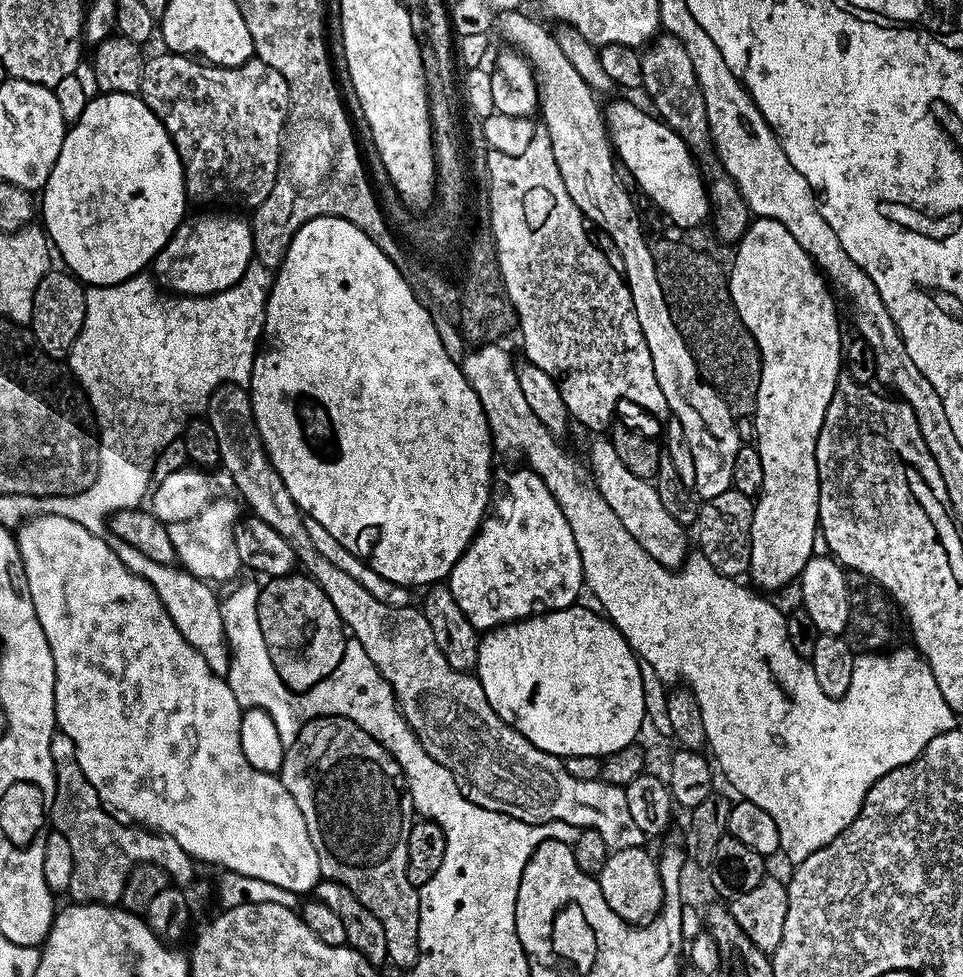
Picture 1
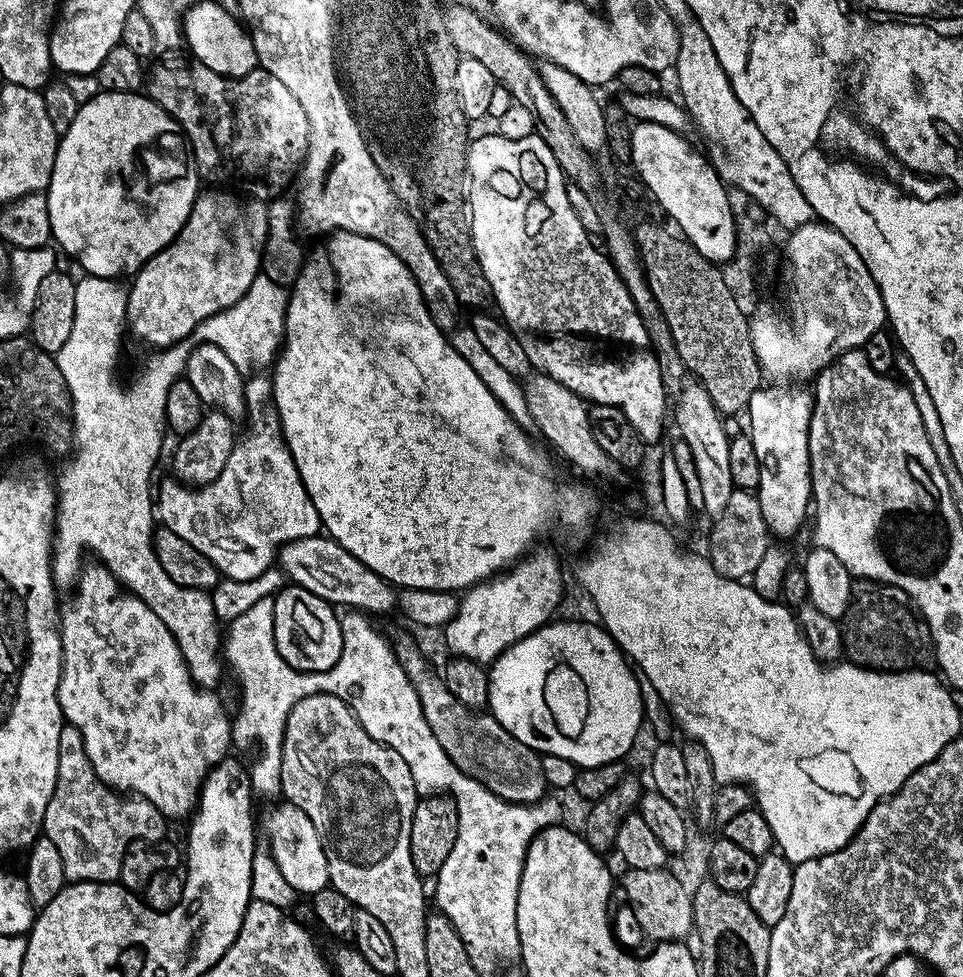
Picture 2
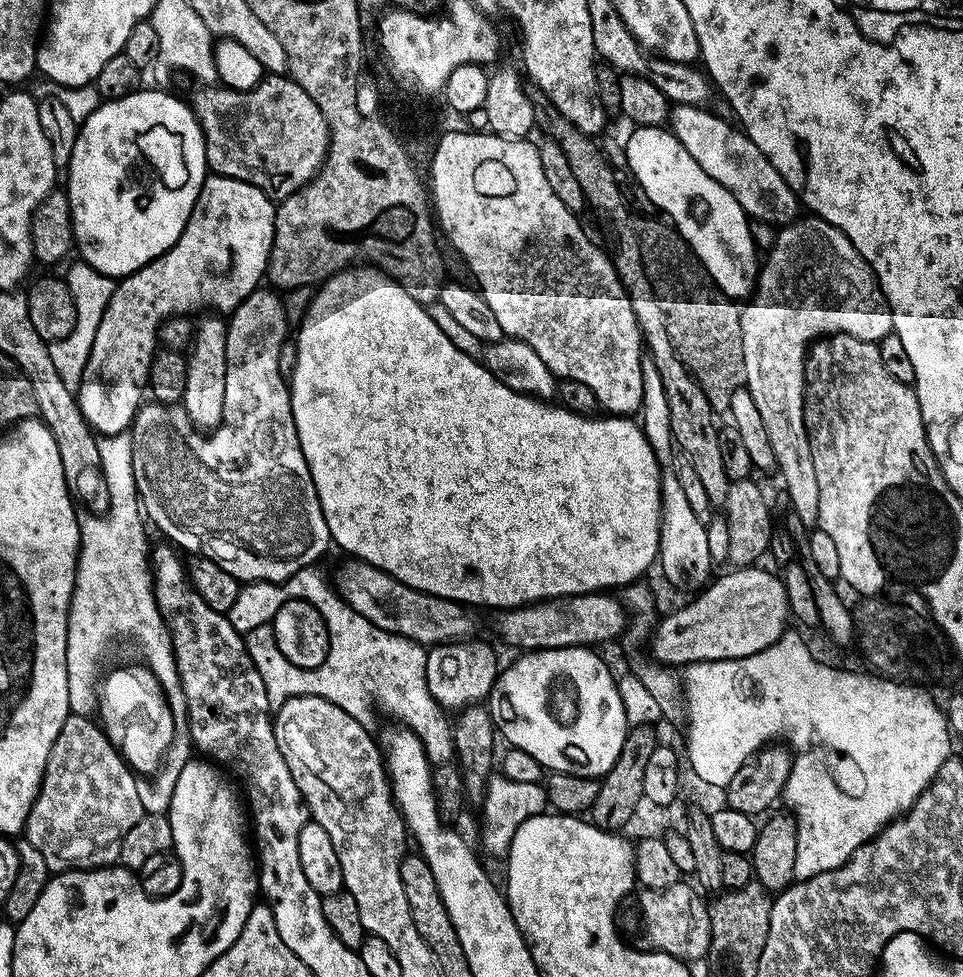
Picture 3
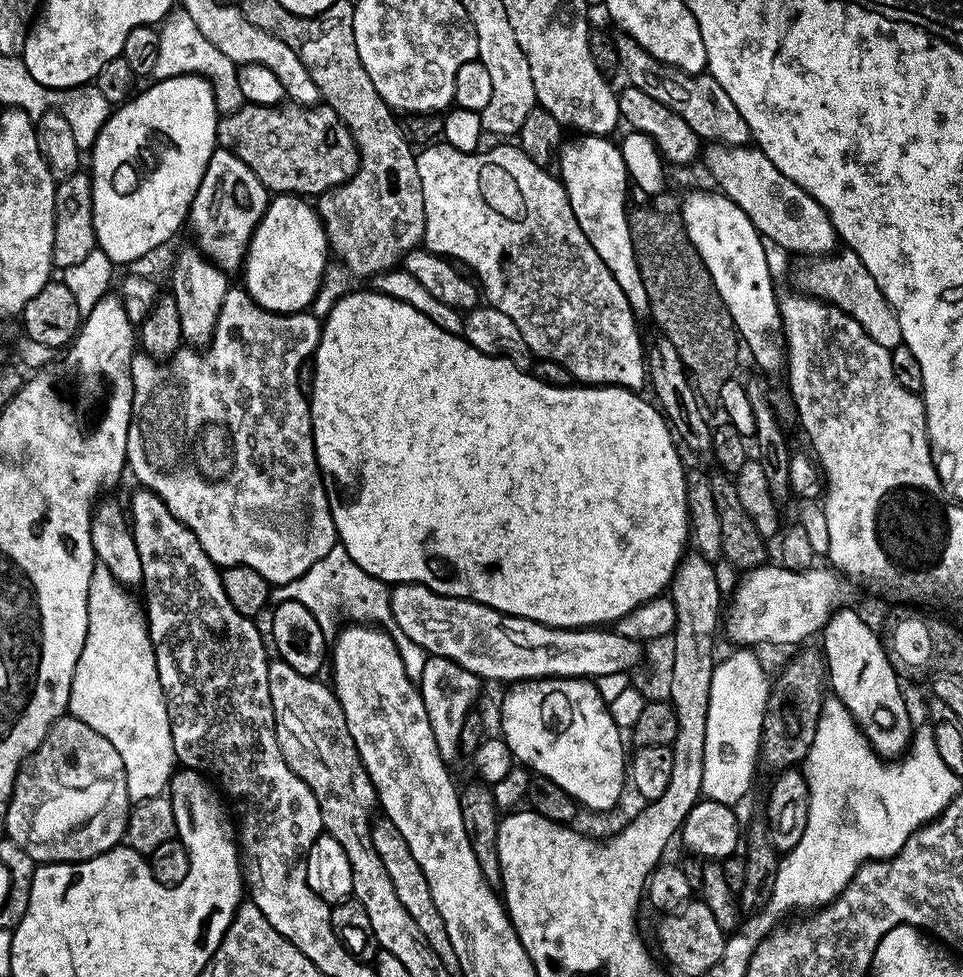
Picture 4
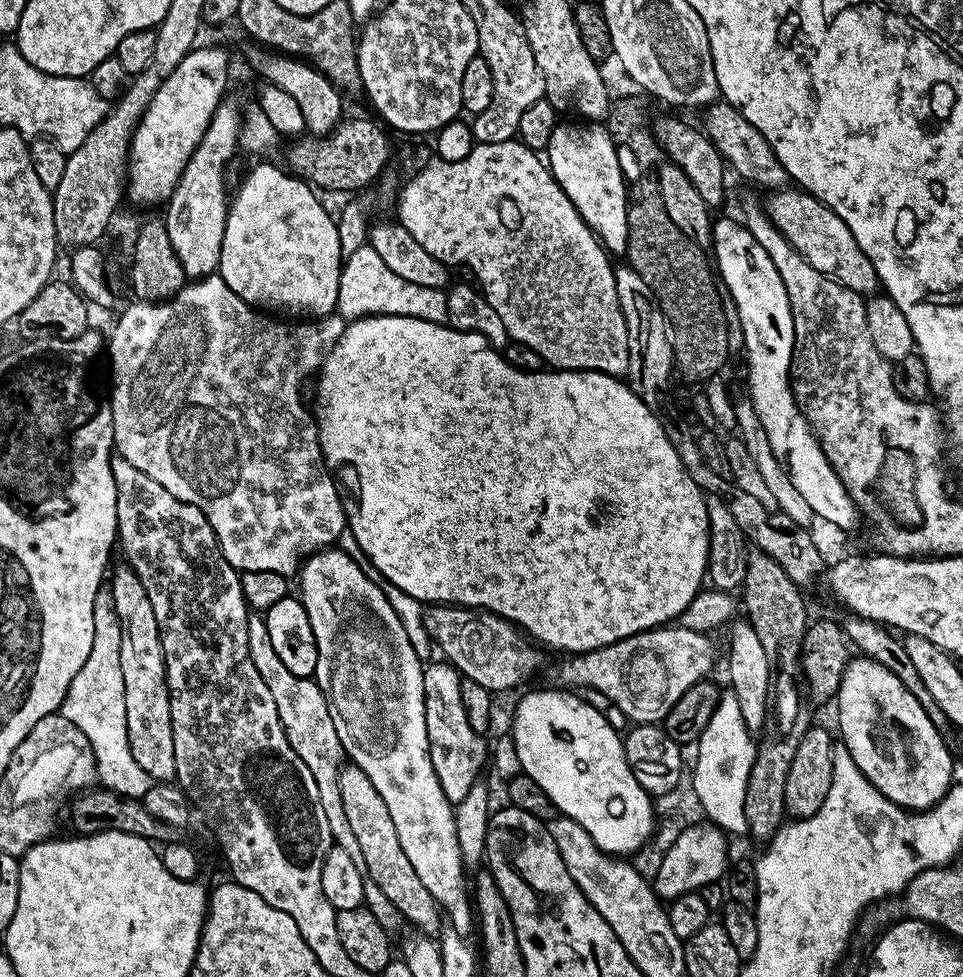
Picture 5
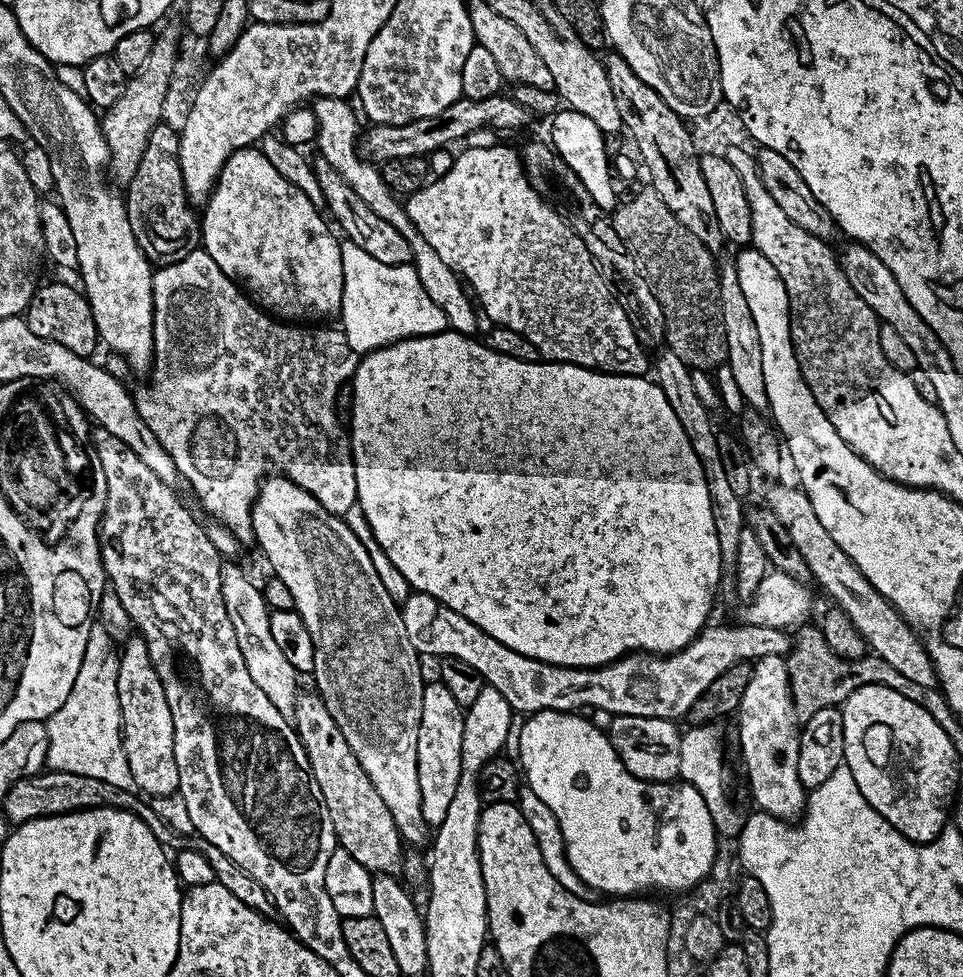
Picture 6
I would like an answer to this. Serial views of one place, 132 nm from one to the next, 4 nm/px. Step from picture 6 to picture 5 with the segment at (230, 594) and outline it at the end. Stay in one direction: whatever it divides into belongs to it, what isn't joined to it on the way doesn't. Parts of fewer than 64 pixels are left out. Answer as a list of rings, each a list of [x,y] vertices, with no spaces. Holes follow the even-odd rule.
[[[252,614],[248,617],[248,645],[250,646],[250,658],[254,666],[258,666],[258,674],[270,686],[270,694],[274,694],[274,706],[278,706],[278,718],[284,727],[286,738],[306,762],[310,774],[314,774],[314,782],[318,782],[318,798],[322,801],[322,810],[330,822],[332,839],[335,847],[346,850],[350,858],[354,858],[356,864],[362,865],[362,850],[358,850],[358,841],[350,831],[350,822],[346,819],[346,812],[342,810],[342,794],[338,794],[338,778],[342,767],[342,749],[340,739],[334,726],[334,718],[330,718],[328,700],[324,691],[318,687],[315,679],[307,676],[295,676],[282,666],[282,658],[274,654],[274,646],[270,646],[270,634],[266,630],[266,622],[263,615]]]

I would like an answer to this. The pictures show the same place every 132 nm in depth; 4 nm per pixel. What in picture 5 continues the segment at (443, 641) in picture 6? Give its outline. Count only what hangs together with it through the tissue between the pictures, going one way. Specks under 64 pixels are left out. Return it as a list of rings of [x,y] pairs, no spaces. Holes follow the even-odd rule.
[[[679,626],[652,628],[649,632],[639,632],[615,640],[613,644],[561,659],[564,661],[556,668],[555,683],[564,690],[593,688],[598,695],[605,696],[608,704],[618,706],[618,710],[622,710],[622,714],[626,714],[626,718],[633,725],[659,725],[674,706],[674,702],[678,702],[678,698],[682,698],[686,690],[690,690],[709,675],[708,671],[716,660],[716,648],[712,645],[712,639],[711,635]]]

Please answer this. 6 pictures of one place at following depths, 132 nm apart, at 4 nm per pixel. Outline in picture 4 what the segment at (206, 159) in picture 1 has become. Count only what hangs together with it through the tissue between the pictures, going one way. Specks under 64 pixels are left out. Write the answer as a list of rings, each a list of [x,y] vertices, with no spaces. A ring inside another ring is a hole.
[[[246,102],[237,112],[221,115],[217,119],[216,143],[219,147],[233,152],[246,166],[250,166],[250,170],[264,183],[265,188],[272,194],[291,194],[301,198],[319,198],[323,192],[329,192],[332,188],[338,187],[339,184],[345,184],[358,170],[360,165],[360,151],[356,148],[356,143],[350,134],[350,130],[346,127],[344,121],[338,118],[336,111],[327,106],[305,106],[291,102],[281,102],[279,104],[249,104]]]

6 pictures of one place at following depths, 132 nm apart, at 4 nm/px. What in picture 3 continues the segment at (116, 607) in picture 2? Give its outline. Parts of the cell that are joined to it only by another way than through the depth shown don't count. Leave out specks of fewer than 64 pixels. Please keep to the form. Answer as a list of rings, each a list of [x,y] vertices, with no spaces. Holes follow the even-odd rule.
[[[139,667],[116,668],[99,681],[98,723],[133,772],[152,774],[163,765],[168,747],[174,743],[177,717],[152,669]]]

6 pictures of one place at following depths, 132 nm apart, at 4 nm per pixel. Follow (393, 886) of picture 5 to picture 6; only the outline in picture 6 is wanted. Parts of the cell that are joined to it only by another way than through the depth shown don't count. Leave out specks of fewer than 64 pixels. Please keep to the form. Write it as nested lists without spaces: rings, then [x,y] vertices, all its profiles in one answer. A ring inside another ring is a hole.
[[[309,690],[305,696],[304,693],[297,695],[294,727],[308,755],[314,778],[322,790],[326,810],[330,810],[330,822],[334,822],[337,845],[344,848],[346,854],[350,854],[357,862],[362,862],[362,866],[366,866],[368,872],[396,876],[401,871],[406,855],[405,841],[400,839],[398,826],[390,810],[386,810],[386,802],[382,802],[378,790],[374,790],[374,782],[370,782],[366,770],[362,770],[358,758],[354,758],[354,750],[350,750],[350,742],[346,742],[342,730],[338,730],[338,722],[330,718],[330,710],[326,708],[326,702],[315,691]]]

